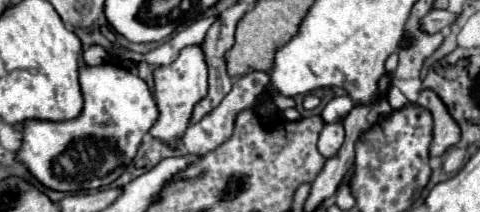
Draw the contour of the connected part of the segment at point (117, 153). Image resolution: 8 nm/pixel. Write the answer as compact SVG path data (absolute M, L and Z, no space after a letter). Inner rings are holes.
M117 64L81 66L79 82L85 100L79 120L23 122L23 146L19 148L17 158L43 186L51 190L73 192L111 184L131 164L143 136L159 116L149 86L127 68Z

